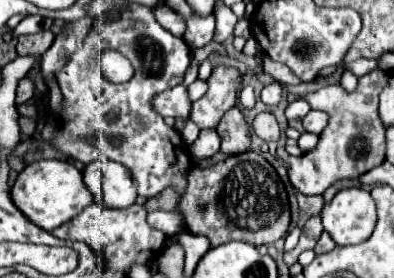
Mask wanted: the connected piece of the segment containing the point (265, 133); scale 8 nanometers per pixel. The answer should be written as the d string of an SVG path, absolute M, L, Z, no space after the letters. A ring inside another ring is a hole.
M267 111L265 113L259 113L255 117L255 121L253 121L253 129L267 143L279 139L279 125L277 125L273 113L267 113Z

